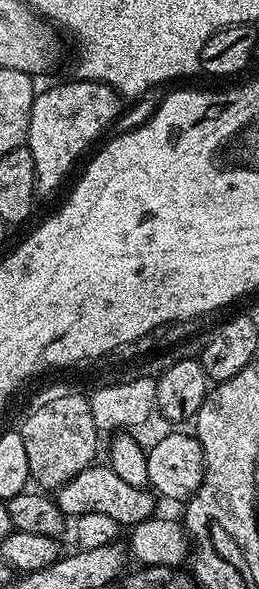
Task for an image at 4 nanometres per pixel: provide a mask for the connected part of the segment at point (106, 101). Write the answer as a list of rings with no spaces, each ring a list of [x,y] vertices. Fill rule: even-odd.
[[[73,80],[41,90],[32,103],[25,144],[32,151],[39,194],[52,192],[65,179],[74,160],[117,119],[124,104],[116,90],[104,83]]]

